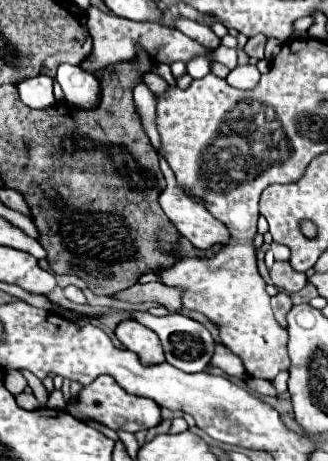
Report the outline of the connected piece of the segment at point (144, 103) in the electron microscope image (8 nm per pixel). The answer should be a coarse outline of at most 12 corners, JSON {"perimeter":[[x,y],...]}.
{"perimeter":[[145,83],[133,90],[145,132],[157,148],[153,94]]}

